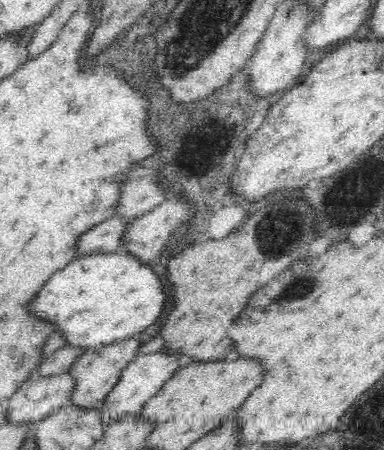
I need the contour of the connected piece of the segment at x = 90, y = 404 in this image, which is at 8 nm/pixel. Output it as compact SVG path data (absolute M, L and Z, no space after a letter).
M135 336L114 342L104 348L90 348L90 350L80 353L73 360L74 364L67 370L68 377L74 381L74 390L72 390L69 404L80 409L99 409L104 404L106 394L120 380L123 370L138 356L140 346L141 344Z

